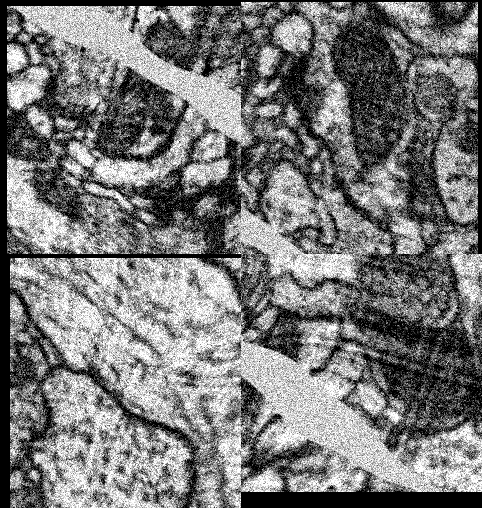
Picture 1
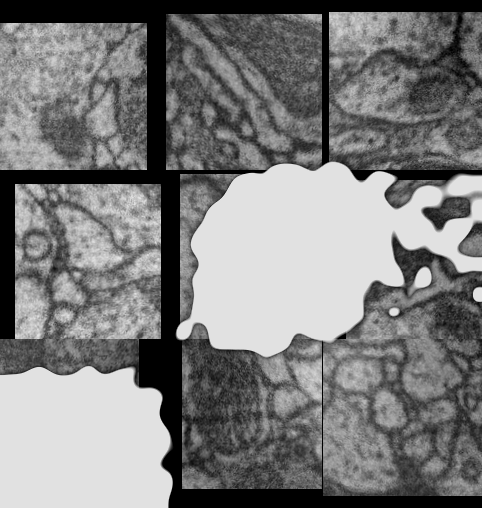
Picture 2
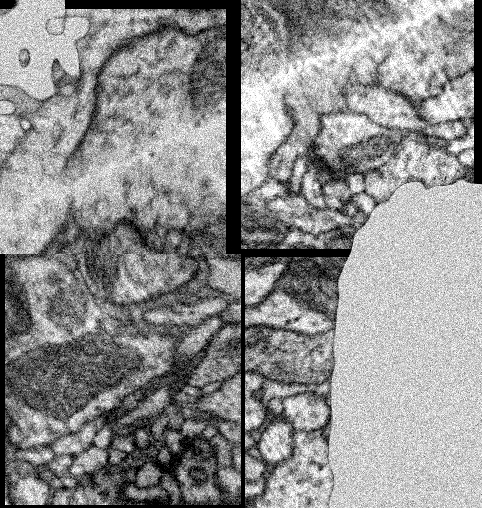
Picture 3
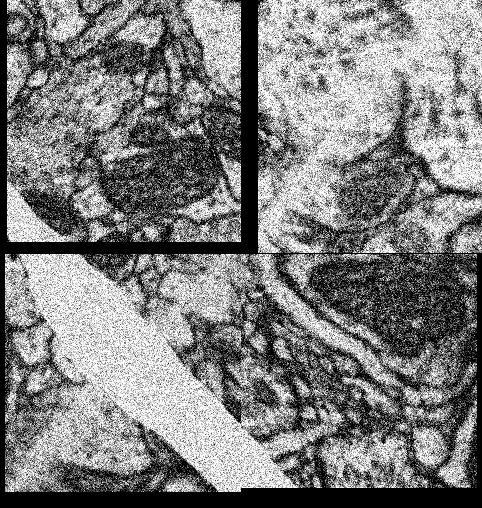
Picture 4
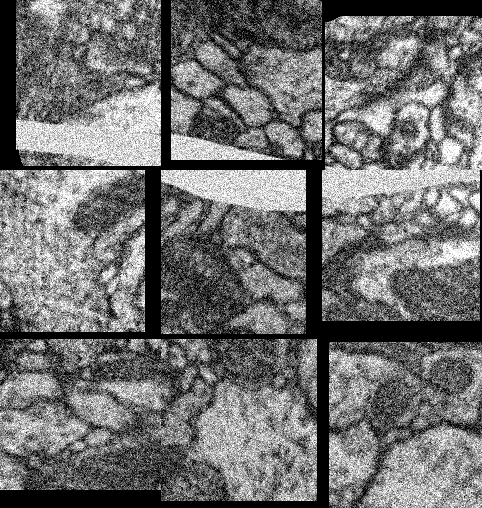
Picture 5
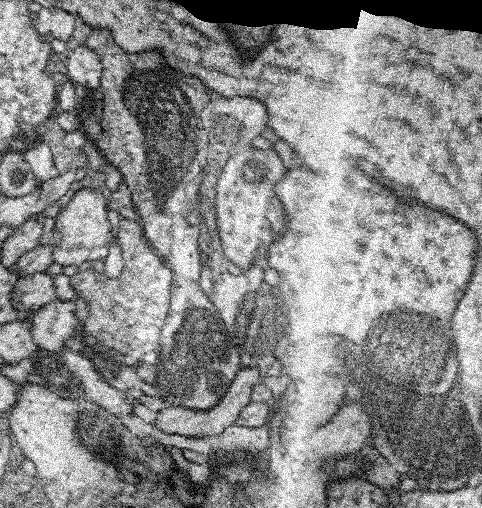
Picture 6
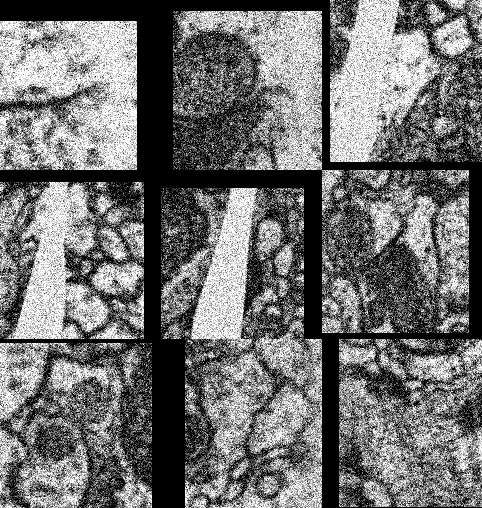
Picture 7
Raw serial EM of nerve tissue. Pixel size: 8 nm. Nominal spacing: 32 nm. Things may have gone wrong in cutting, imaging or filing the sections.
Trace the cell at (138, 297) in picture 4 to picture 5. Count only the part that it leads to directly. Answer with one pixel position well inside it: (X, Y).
(250, 106)

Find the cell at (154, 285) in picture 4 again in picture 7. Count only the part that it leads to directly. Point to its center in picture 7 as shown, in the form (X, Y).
(68, 334)

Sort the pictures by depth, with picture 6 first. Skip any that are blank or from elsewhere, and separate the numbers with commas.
6, 1, 7, 5, 3, 2, 4

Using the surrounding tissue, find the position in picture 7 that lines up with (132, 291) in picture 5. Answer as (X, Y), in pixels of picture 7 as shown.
(409, 363)

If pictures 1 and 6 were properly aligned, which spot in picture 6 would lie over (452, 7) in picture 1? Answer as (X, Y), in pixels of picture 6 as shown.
(247, 50)

